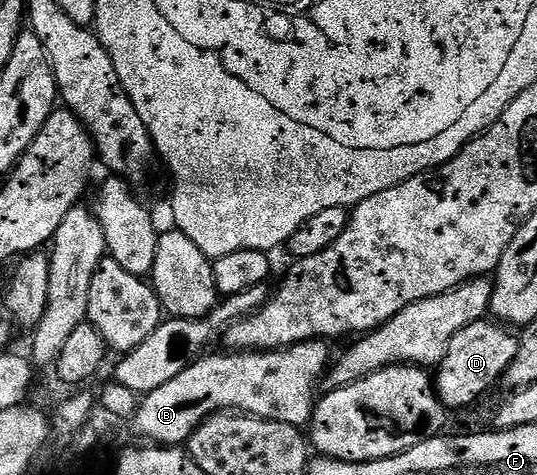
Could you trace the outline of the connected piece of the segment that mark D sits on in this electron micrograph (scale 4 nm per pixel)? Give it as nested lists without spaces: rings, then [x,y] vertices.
[[[487,318],[464,326],[464,330],[452,338],[448,354],[436,368],[436,391],[447,409],[466,408],[476,403],[494,383],[501,381],[518,349],[519,337],[510,332],[513,331],[509,327]]]

